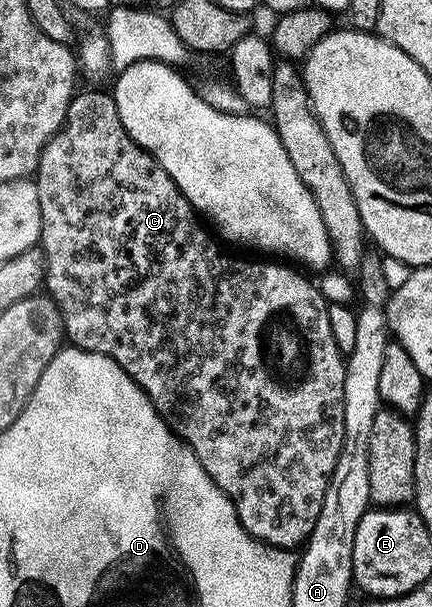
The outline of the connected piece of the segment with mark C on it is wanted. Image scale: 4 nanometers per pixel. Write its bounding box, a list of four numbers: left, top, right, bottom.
[35,89,346,550]

